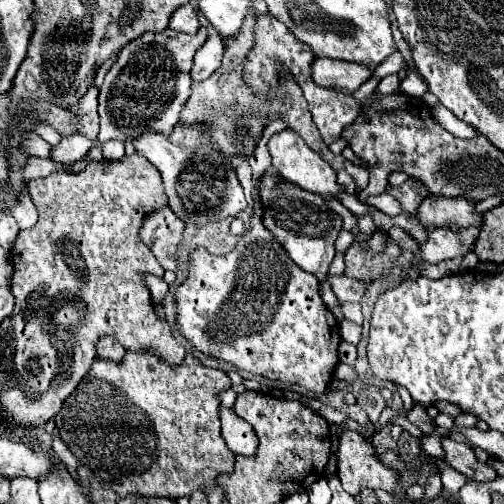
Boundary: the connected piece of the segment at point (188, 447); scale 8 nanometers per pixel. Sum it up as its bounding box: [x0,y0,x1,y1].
[55,352,235,500]

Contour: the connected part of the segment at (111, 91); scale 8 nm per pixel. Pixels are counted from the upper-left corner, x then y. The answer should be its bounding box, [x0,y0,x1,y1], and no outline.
[99,8,209,142]

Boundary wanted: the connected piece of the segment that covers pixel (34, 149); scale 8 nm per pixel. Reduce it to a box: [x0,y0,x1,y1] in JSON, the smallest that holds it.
[23,134,51,158]

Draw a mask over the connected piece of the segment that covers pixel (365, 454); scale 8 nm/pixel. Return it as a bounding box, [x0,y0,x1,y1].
[337,428,401,496]

